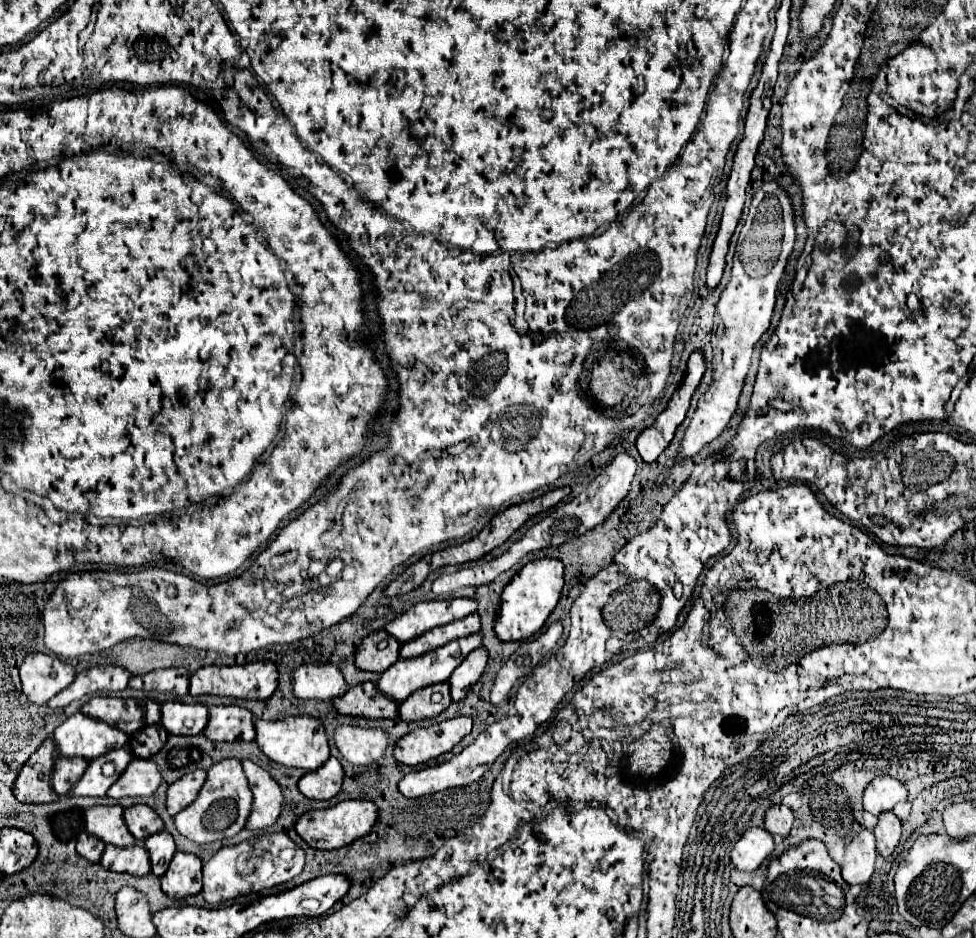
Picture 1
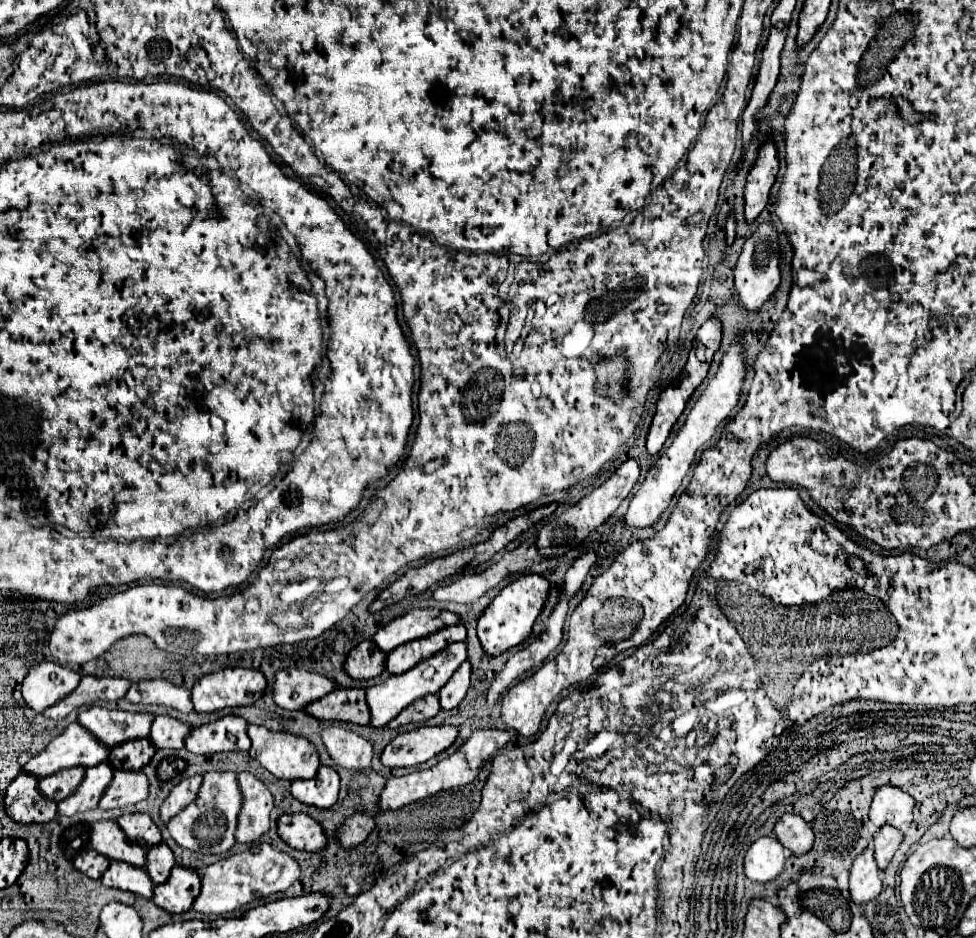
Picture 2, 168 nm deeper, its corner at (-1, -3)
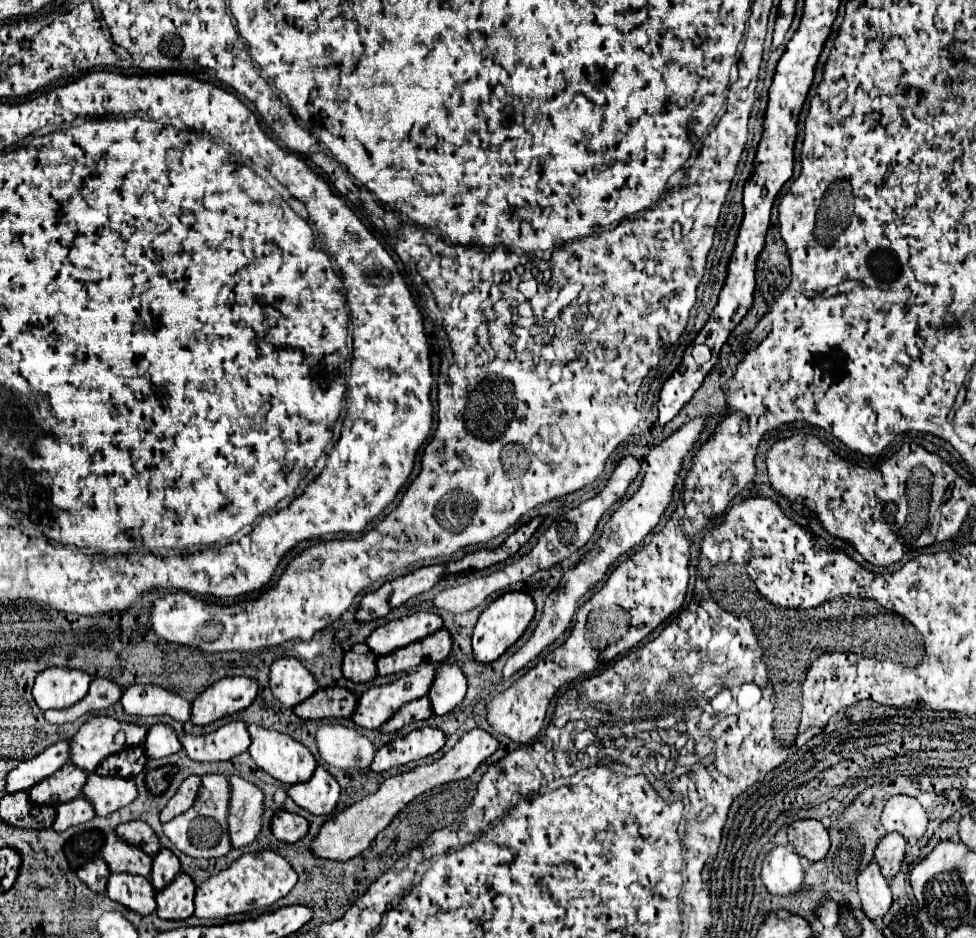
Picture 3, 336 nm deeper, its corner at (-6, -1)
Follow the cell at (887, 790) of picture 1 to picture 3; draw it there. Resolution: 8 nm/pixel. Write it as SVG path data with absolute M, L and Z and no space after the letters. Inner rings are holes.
M892 796L882 810L882 826L886 832L900 832L910 844L924 836L928 816L920 802L912 796Z

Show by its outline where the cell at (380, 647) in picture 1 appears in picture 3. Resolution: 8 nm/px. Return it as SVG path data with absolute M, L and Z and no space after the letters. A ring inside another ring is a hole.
M366 644L352 646L342 664L342 672L352 682L370 682L378 676L376 672L376 654Z

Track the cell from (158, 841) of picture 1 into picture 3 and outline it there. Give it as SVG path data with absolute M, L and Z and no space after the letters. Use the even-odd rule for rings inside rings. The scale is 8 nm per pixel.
M162 848L154 856L154 866L152 866L152 874L150 874L150 882L152 882L154 890L162 890L164 886L168 886L178 872L180 872L178 858L170 850Z

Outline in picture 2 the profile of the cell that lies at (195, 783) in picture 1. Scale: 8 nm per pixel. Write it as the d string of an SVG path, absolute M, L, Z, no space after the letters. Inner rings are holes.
M191 776L179 782L161 806L161 820L167 824L175 814L179 814L185 806L189 806L197 798L199 786L201 786L201 776Z

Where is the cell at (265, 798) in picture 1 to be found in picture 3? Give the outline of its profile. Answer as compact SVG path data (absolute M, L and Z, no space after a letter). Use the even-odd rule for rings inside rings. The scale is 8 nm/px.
M242 776L230 778L232 798L228 814L228 834L234 848L254 842L262 830L264 814L264 794L256 784L244 780Z

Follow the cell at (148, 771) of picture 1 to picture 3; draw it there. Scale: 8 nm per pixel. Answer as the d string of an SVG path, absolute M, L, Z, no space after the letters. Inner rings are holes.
M88 776L88 782L82 790L82 796L86 796L98 816L108 816L122 806L130 804L138 796L138 788L134 780L124 780L118 776Z

